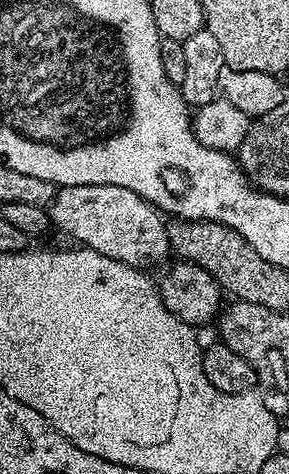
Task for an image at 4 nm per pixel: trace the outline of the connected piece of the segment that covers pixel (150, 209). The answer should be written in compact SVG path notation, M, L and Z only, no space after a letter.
M122 185L59 188L52 196L47 213L51 226L76 239L72 241L131 267L148 269L151 263L160 263L170 255L165 216L138 193L122 189Z

